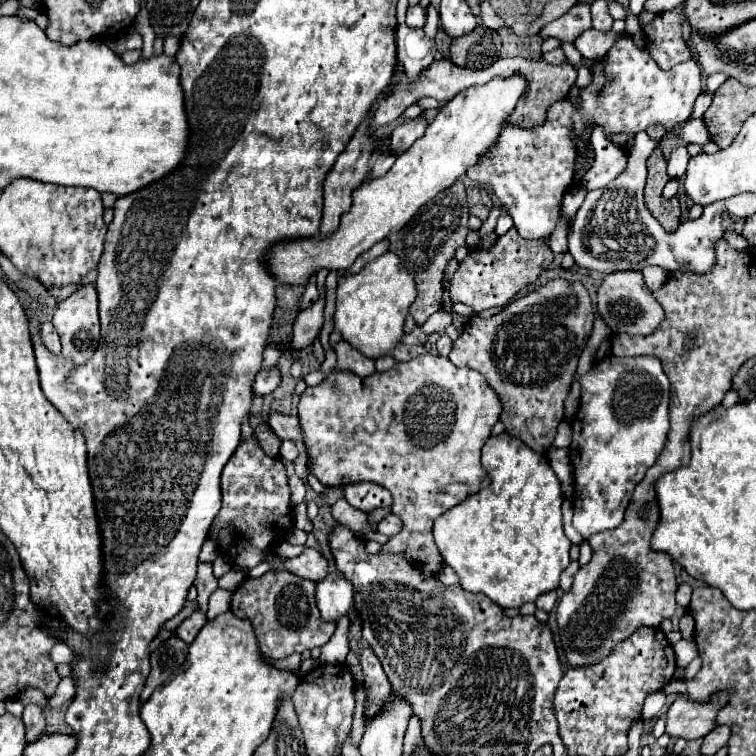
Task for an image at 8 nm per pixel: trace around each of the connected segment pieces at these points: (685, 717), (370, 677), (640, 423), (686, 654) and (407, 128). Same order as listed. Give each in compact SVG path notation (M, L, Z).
M714 692L708 702L694 702L686 694L678 694L674 704L668 708L666 732L676 738L694 740L704 738L716 726L718 710L728 704L730 692Z
M364 648L360 652L360 666L364 672L364 688L366 688L366 708L364 718L374 718L382 712L386 698L394 694L392 684L388 676L382 670L380 660L370 648Z
M606 356L580 378L580 408L572 418L574 528L584 536L616 528L646 470L656 462L668 434L668 378L652 356Z
M688 638L688 640L680 640L676 642L674 646L674 654L676 654L676 660L678 660L678 666L688 666L692 662L692 658L698 654L698 648L696 648L696 642L694 638Z
M414 118L410 122L404 122L402 126L398 126L392 132L390 138L390 146L392 146L392 154L400 156L404 150L408 150L416 138L420 138L426 130L426 120L424 118Z

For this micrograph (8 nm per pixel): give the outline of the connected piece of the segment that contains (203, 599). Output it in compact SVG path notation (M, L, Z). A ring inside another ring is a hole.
M198 564L198 574L194 580L194 586L198 590L198 608L200 608L200 612L206 612L208 598L218 588L218 580L212 574L212 564Z

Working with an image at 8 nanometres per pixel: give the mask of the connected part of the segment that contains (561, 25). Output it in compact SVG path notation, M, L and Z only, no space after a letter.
M576 4L570 12L566 12L558 20L543 26L538 34L543 39L554 37L562 43L574 42L576 36L582 34L584 30L588 30L590 26L592 24L590 24L590 8L588 8L588 4Z

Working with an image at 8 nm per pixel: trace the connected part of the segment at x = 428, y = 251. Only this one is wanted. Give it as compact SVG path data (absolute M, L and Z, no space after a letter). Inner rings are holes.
M456 180L444 192L438 192L424 208L416 212L416 216L396 234L390 236L390 252L396 252L404 264L404 268L414 276L418 296L410 306L410 314L416 326L422 326L434 312L442 310L442 294L444 294L444 268L448 260L454 256L456 248L466 242L468 234L468 202L466 202L466 188L462 180Z

